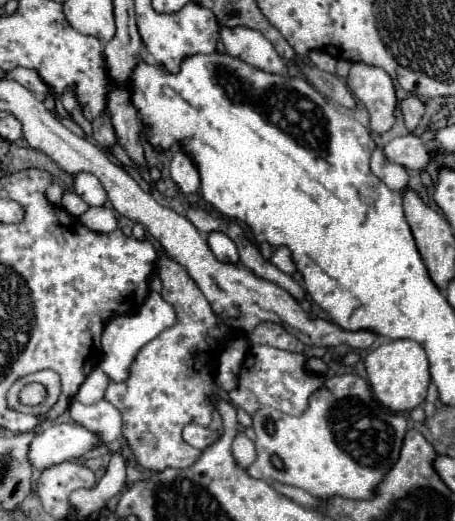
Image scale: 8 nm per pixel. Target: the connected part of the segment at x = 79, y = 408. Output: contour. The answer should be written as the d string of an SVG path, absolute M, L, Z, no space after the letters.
M105 399L99 403L93 403L93 405L83 405L79 401L71 401L69 413L79 425L83 425L91 431L97 431L101 435L103 443L115 441L121 435L121 427L123 427L121 411Z

